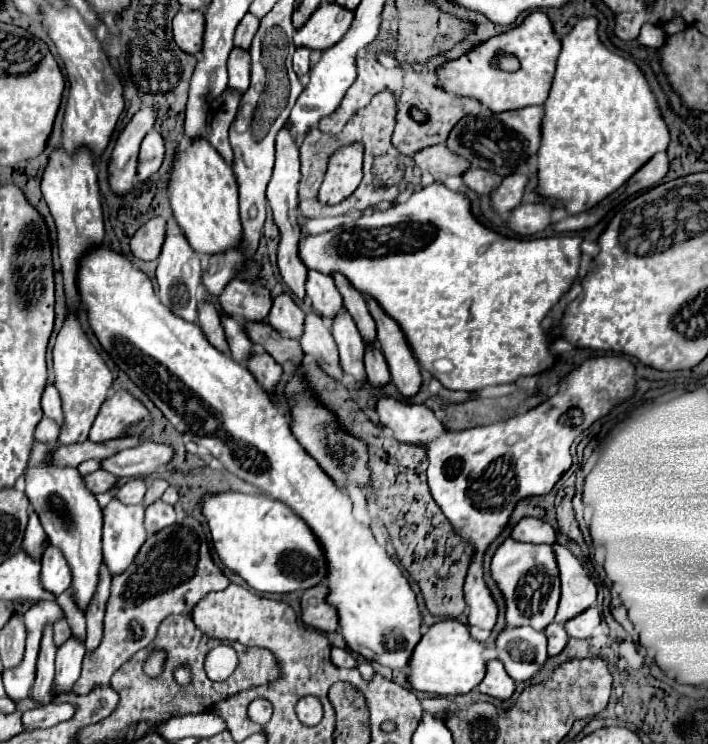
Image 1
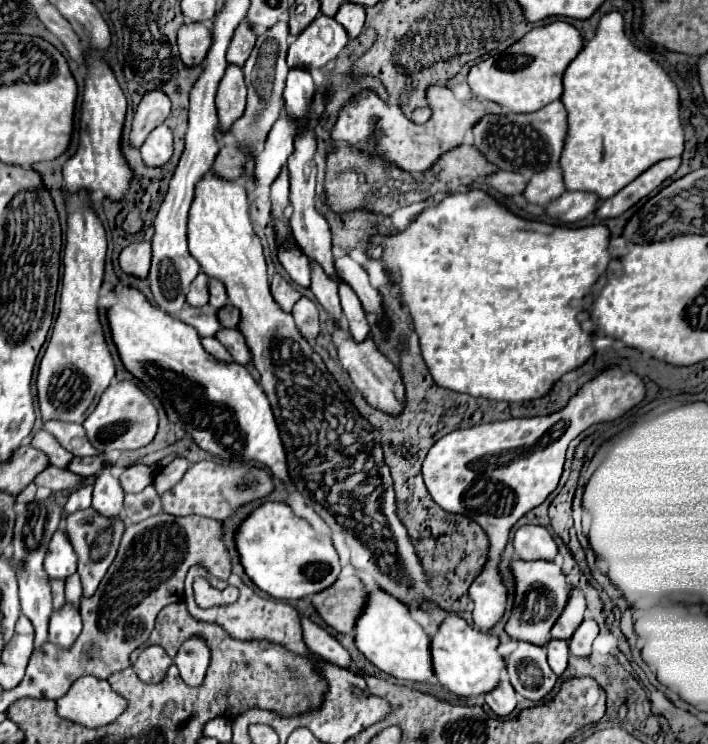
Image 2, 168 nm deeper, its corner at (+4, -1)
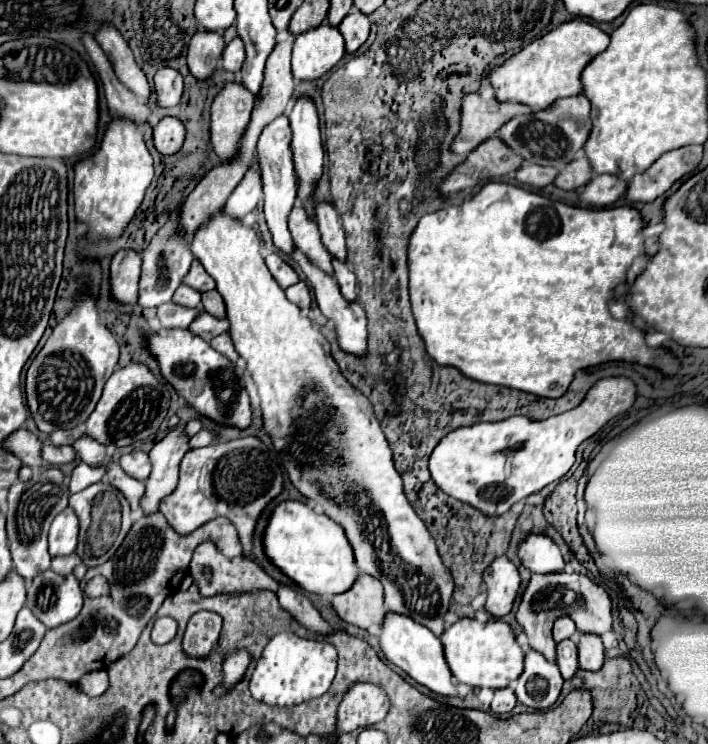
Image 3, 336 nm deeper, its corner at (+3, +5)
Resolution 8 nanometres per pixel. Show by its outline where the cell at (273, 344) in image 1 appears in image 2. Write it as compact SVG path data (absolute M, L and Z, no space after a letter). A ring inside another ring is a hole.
M225 304L223 308L219 308L217 318L223 328L237 328L237 324L239 324L239 312L231 304Z

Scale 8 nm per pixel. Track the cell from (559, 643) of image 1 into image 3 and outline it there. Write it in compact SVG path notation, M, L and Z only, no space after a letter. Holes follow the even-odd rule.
M564 640L564 642L558 642L556 646L556 664L562 672L562 676L568 680L576 668L578 668L578 656L576 656L576 644L574 640Z

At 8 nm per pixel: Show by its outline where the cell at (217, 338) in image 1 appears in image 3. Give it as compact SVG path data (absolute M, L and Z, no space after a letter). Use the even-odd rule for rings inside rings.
M226 334L216 336L216 338L210 342L210 346L212 346L214 350L218 350L220 354L224 354L226 358L230 358L230 362L236 362L236 360L238 360L238 352L234 350L234 344L232 344L230 338L226 338Z

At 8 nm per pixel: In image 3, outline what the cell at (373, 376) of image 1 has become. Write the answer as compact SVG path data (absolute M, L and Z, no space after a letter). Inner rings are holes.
M332 260L332 266L334 266L334 278L340 286L340 292L342 296L348 300L348 302L356 302L358 300L358 292L356 292L356 276L348 270L348 266L344 262L338 262L338 260Z

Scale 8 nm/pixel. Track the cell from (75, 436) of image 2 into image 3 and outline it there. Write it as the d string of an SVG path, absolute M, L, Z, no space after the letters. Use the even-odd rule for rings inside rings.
M82 434L72 446L78 452L80 460L88 462L88 466L104 466L106 468L108 462L112 462L112 458L106 454L106 446L96 442L88 434Z

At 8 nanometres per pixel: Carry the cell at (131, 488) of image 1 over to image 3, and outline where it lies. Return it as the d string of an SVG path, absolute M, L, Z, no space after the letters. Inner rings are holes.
M130 452L130 454L124 454L120 458L120 466L122 466L122 470L128 476L132 476L136 480L142 480L142 482L148 478L150 468L152 468L150 466L150 458L148 458L146 452Z

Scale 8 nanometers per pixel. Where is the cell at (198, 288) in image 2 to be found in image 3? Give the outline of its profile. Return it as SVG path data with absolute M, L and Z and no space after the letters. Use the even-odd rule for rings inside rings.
M182 284L182 286L176 290L176 294L174 294L172 300L174 300L176 304L180 304L180 306L196 308L196 306L200 306L200 298L202 298L202 294L200 294L198 290L194 290L194 288Z

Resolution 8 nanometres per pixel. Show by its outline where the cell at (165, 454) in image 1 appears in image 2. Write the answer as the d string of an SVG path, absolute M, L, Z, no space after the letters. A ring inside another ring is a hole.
M99 454L95 458L73 458L69 464L67 464L67 470L81 476L81 478L87 478L87 476L95 476L95 472L99 470L99 460L105 460L107 456L105 454Z

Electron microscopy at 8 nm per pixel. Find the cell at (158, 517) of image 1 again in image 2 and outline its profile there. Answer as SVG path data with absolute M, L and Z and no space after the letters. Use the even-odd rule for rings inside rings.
M147 486L143 492L137 492L137 494L125 494L123 508L125 508L127 520L133 524L161 512L159 496L153 486Z

